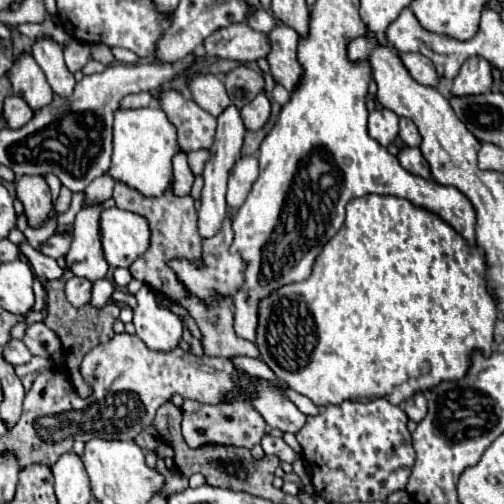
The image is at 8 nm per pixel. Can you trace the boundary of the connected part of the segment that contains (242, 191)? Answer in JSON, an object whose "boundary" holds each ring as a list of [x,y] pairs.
{"boundary":[[[241,156],[235,162],[235,166],[231,168],[231,174],[229,174],[229,188],[227,188],[227,206],[229,208],[237,210],[245,202],[257,174],[259,174],[259,170],[257,170],[255,156]]]}

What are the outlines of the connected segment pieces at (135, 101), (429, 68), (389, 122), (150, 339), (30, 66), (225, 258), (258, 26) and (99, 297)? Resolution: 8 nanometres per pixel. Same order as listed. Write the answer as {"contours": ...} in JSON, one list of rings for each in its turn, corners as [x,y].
{"contours":[[[[151,92],[127,94],[127,96],[121,100],[121,106],[119,106],[119,110],[127,110],[127,108],[143,108],[143,106],[151,106],[151,102],[153,102],[153,96],[151,96]]],[[[399,54],[405,68],[409,70],[409,74],[423,86],[437,86],[439,84],[439,74],[435,70],[435,66],[429,62],[429,58],[425,58],[423,54]]],[[[379,108],[369,114],[369,136],[381,146],[389,146],[399,132],[399,116],[391,110]]],[[[143,286],[137,294],[137,308],[133,310],[133,324],[137,330],[137,336],[157,352],[169,352],[175,350],[183,336],[183,322],[177,314],[171,310],[157,308],[155,294],[149,292],[147,286]]],[[[25,54],[19,60],[15,60],[11,72],[9,72],[9,80],[11,80],[11,90],[13,94],[25,98],[25,102],[31,106],[33,112],[41,110],[41,106],[47,106],[49,102],[53,102],[53,90],[45,80],[43,70],[37,66],[37,62]]],[[[231,214],[225,218],[223,228],[217,236],[203,240],[203,266],[199,268],[197,264],[191,264],[187,260],[171,260],[169,266],[177,272],[179,280],[187,286],[187,290],[195,296],[199,296],[201,300],[209,300],[215,292],[225,298],[225,296],[233,296],[235,290],[243,284],[243,270],[245,264],[241,258],[235,258],[235,254],[229,254],[229,244],[233,240],[233,230],[231,230]]],[[[259,8],[247,22],[253,30],[259,30],[259,32],[269,32],[273,30],[273,26],[277,26],[277,20],[271,12],[265,12],[263,8]]],[[[97,280],[93,284],[93,294],[91,294],[91,302],[89,304],[95,306],[95,308],[105,306],[107,304],[107,298],[111,294],[111,292],[107,292],[107,288],[113,288],[113,284],[109,280]]]]}

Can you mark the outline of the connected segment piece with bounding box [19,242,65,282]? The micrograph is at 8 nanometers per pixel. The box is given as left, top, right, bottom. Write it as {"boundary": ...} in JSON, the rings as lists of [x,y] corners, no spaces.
{"boundary":[[[25,242],[19,244],[19,250],[27,256],[27,260],[29,260],[31,268],[33,268],[35,276],[37,276],[41,282],[57,280],[57,278],[61,278],[61,274],[65,274],[65,270],[63,270],[53,258],[45,256],[45,254],[41,254],[41,252],[37,252],[37,250],[33,250],[29,244],[25,244]]]}

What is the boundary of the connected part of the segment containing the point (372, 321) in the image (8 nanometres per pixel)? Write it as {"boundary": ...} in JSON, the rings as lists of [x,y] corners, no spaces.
{"boundary":[[[367,194],[363,198],[355,198],[347,204],[347,218],[343,228],[325,244],[319,254],[313,274],[297,284],[289,284],[261,300],[259,304],[259,328],[257,328],[257,348],[261,352],[261,360],[277,374],[279,380],[289,384],[289,388],[307,396],[317,406],[341,404],[345,400],[373,400],[385,398],[391,404],[401,404],[409,400],[417,392],[431,390],[439,382],[463,378],[469,370],[471,354],[481,352],[489,356],[493,350],[493,330],[497,322],[497,298],[487,290],[487,262],[485,254],[477,246],[469,246],[463,236],[459,236],[447,222],[443,222],[433,212],[413,206],[409,200],[395,196],[377,196]]]}

